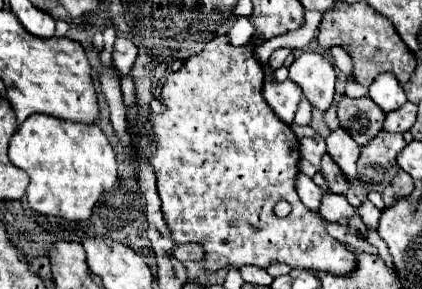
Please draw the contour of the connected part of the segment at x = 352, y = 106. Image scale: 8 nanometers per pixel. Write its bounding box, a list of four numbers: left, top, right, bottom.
[338,96,384,146]

